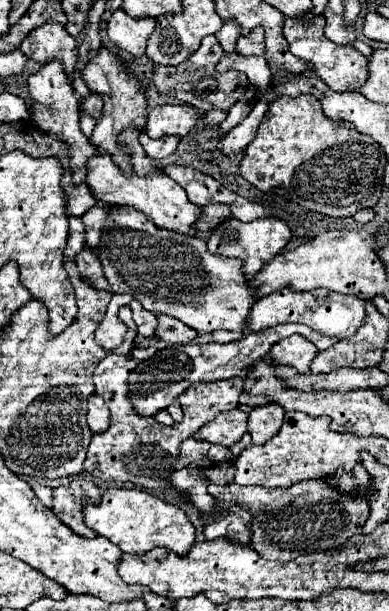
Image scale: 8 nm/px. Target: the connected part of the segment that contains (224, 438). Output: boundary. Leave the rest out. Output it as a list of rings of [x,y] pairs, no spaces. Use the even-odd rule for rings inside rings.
[[[233,408],[229,412],[221,412],[221,416],[215,416],[209,424],[201,426],[201,430],[193,438],[229,448],[235,442],[239,442],[245,432],[247,432],[247,412],[243,412],[241,408]]]

